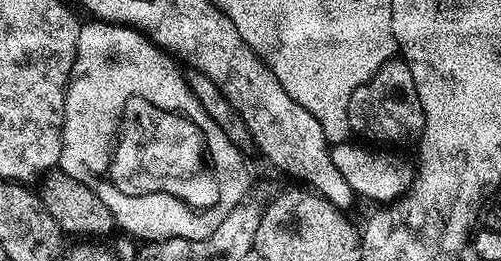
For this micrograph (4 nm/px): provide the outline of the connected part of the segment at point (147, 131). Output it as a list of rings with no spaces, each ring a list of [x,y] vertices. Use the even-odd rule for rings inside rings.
[[[92,20],[89,26],[84,24],[80,27],[80,35],[77,40],[76,59],[72,65],[72,77],[68,80],[66,104],[64,105],[64,147],[60,153],[59,169],[63,171],[63,173],[74,176],[74,180],[78,180],[82,184],[89,186],[98,196],[98,200],[102,200],[102,204],[106,204],[106,208],[110,208],[110,212],[114,216],[117,227],[119,227],[125,235],[131,236],[136,240],[143,240],[145,243],[161,242],[167,238],[204,238],[210,232],[214,232],[214,228],[220,223],[218,221],[218,216],[212,211],[213,208],[216,207],[216,182],[212,182],[212,178],[208,178],[208,166],[204,166],[204,158],[200,158],[200,134],[196,134],[196,130],[192,130],[192,126],[188,126],[188,122],[180,122],[180,118],[172,118],[172,114],[160,114],[160,110],[152,110],[152,105],[150,105],[150,102],[160,101],[160,105],[162,106],[169,106],[173,109],[183,109],[186,113],[197,113],[198,108],[194,96],[184,83],[184,75],[181,67],[179,66],[178,68],[176,65],[178,65],[177,59],[161,50],[147,34],[142,34],[139,30],[123,24],[113,24],[103,20]],[[132,96],[142,96],[149,99],[150,102],[136,102],[136,106],[126,106],[128,107],[128,114],[122,114],[126,100],[130,99]],[[114,117],[121,117],[124,120],[124,138],[120,138],[120,154],[116,154],[116,166],[112,166],[112,178],[116,178],[116,186],[120,186],[120,190],[128,190],[128,194],[146,195],[148,194],[148,190],[168,190],[168,194],[172,194],[172,198],[124,198],[122,194],[117,194],[116,190],[112,190],[112,187],[104,186],[103,182],[98,180],[98,172],[104,170],[105,163],[108,162],[108,154],[104,154],[104,118],[113,120]]]

